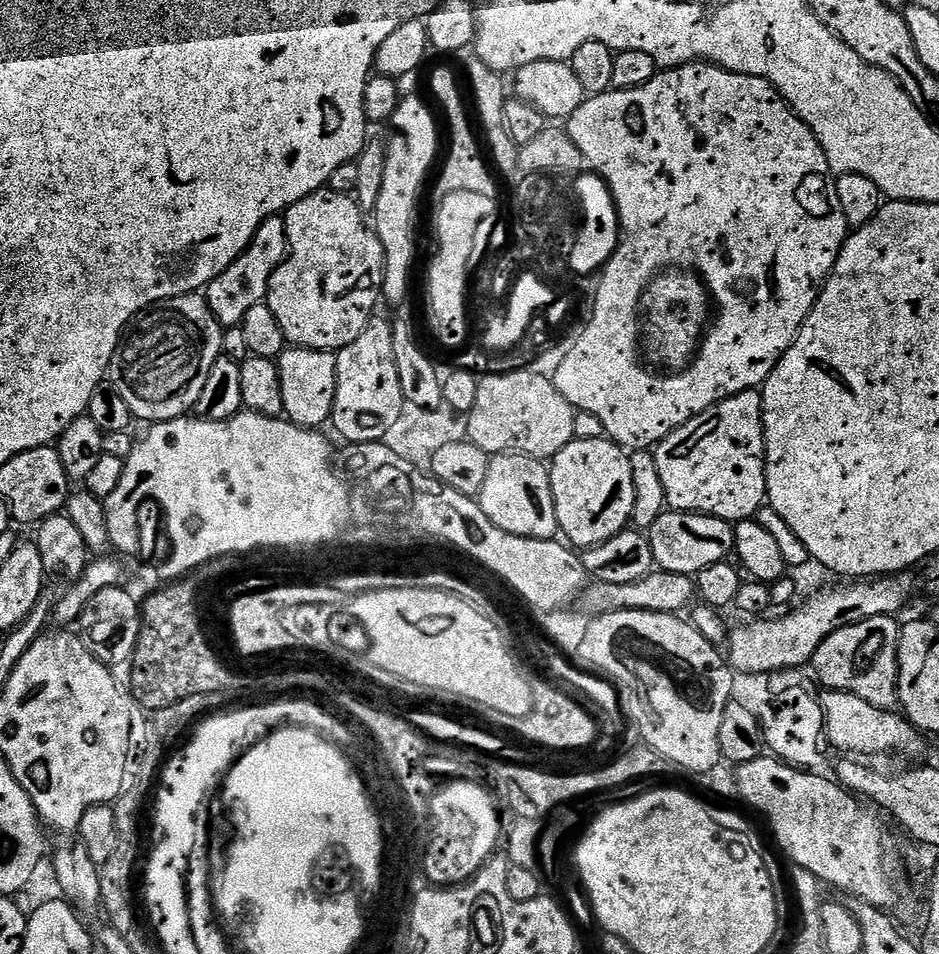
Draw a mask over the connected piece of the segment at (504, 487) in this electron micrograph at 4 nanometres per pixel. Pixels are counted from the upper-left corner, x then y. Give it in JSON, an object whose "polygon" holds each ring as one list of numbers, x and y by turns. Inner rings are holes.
{"polygon":[[501,454,491,457,478,501,483,513,499,529,530,539,553,539,560,532,550,486,549,465,532,456]]}

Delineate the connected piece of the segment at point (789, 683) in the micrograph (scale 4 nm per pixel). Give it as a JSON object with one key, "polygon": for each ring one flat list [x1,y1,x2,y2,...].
{"polygon":[[796,670,787,674,746,674,742,677,742,683,745,684,743,703,746,710,750,710,750,714,754,714,754,718,758,718,764,727,764,743,773,757,801,770,816,770,824,760,824,750,830,746,824,731,824,706,810,689,803,688,804,680,800,675]]}

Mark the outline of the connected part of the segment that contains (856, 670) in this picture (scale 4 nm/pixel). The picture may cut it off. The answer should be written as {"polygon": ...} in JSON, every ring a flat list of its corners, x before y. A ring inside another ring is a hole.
{"polygon":[[875,616,866,618,862,622,854,622,842,630,834,630,818,646,810,665,811,671,816,671,816,676,825,685,825,689,833,692,849,692,866,702,870,706,895,709,900,703,899,690,899,646,901,621,896,616]]}

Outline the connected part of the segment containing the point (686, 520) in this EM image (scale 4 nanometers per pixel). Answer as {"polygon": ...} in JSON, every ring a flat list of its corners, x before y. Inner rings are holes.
{"polygon":[[666,510,660,515,658,522,654,522,654,526,647,529,646,535,657,569,695,577,706,566,714,566,714,562,728,560,733,555,736,543,732,530,733,525,729,521,719,520,716,516]]}

